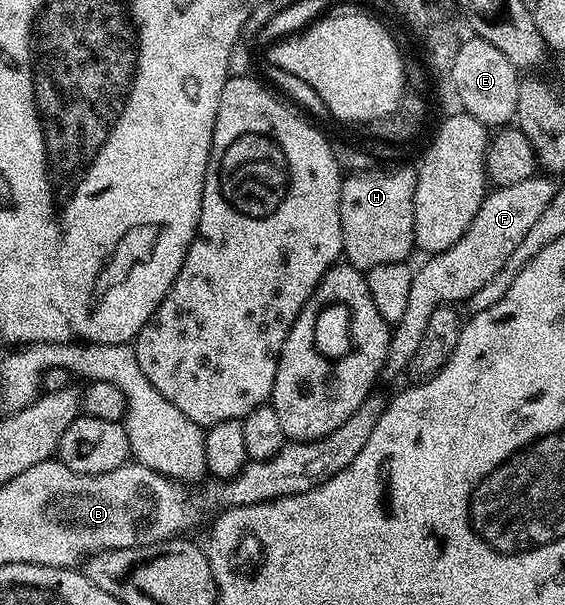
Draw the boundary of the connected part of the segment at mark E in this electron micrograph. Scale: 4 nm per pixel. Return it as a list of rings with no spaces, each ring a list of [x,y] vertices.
[[[476,34],[470,37],[470,40],[465,38],[460,41],[453,70],[456,89],[463,98],[464,112],[483,122],[490,130],[508,125],[516,117],[519,106],[519,86],[522,82],[519,70],[507,62],[507,54],[495,50],[491,42]]]

